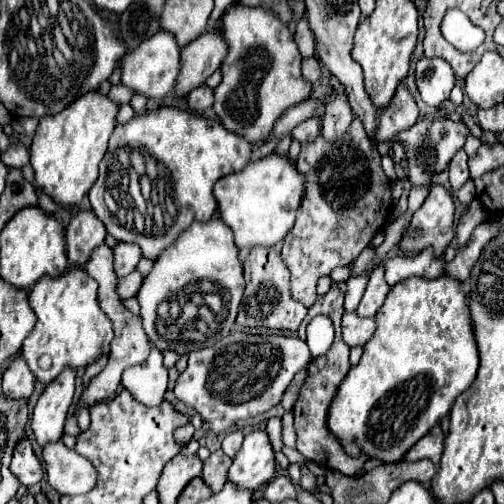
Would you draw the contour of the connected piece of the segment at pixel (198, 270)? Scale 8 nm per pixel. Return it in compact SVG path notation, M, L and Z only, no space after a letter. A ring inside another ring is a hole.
M213 218L205 224L191 224L185 232L181 232L177 236L177 242L171 244L169 248L165 248L161 252L161 256L155 260L151 272L143 278L143 284L137 292L137 302L141 306L139 316L143 322L143 330L149 336L151 344L155 348L159 348L161 352L165 350L183 350L183 346L175 346L167 340L163 340L157 330L155 330L155 320L157 320L157 304L161 300L173 298L177 292L181 292L187 284L191 282L201 282L201 280L209 280L213 284L219 284L225 290L225 296L229 298L227 302L227 312L237 312L237 306L241 302L243 296L243 288L245 288L245 280L243 280L243 268L237 256L237 246L233 244L233 232L229 232L229 228L225 228L225 222L221 218Z

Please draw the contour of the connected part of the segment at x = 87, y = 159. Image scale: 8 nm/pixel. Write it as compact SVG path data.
M87 92L81 100L75 100L65 112L57 116L41 118L31 142L31 166L37 186L53 198L53 202L69 208L77 206L99 174L99 162L107 152L107 140L115 128L115 116L119 106L107 96Z

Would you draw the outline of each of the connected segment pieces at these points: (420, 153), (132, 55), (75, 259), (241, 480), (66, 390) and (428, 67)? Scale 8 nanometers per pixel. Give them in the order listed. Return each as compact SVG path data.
M421 118L409 130L403 130L393 140L389 140L389 146L393 146L395 142L401 142L405 146L409 164L409 176L407 176L409 182L413 186L425 186L431 184L433 174L441 174L447 168L453 154L463 148L467 134L469 130L465 128L463 122L453 122L447 118Z
M159 30L149 40L145 40L145 44L139 44L135 50L127 52L119 60L121 84L131 88L137 94L143 94L145 98L163 98L171 94L179 74L179 52L181 50L177 48L177 42L173 40L173 36L169 36L169 32L165 30Z
M91 210L73 216L65 230L65 252L69 262L81 266L89 258L89 252L103 244L105 236L107 232L103 222Z
M265 430L245 436L245 442L227 472L227 482L243 490L259 490L275 476L275 456Z
M65 372L45 388L35 404L31 428L37 444L43 448L49 442L57 442L63 436L65 418L75 394L75 372Z
M421 58L415 68L421 100L429 106L441 106L455 86L453 68L443 58Z

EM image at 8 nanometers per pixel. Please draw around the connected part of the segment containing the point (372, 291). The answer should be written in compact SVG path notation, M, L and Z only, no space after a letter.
M379 264L373 270L371 278L369 278L369 284L367 284L367 290L363 294L363 300L361 300L359 308L357 308L357 314L359 316L373 318L377 314L377 310L383 306L383 300L385 300L389 288L391 286L385 282L385 268Z

